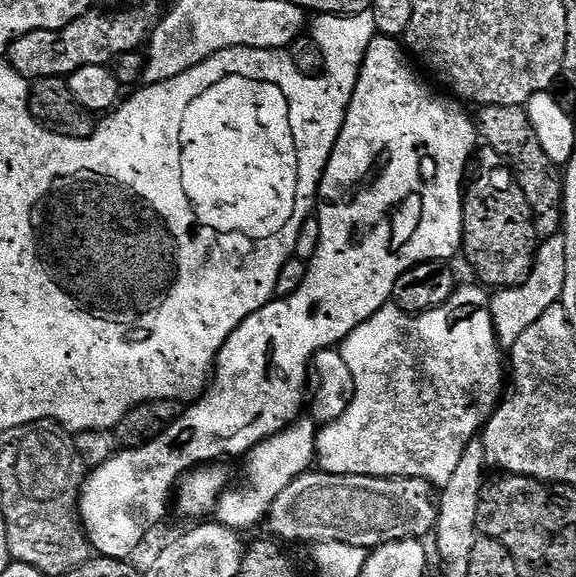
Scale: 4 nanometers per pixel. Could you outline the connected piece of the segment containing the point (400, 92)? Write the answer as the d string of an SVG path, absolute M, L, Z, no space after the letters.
M376 35L369 47L366 48L366 58L362 61L362 70L358 76L356 91L346 108L344 127L336 139L336 147L328 159L322 182L318 185L316 216L320 223L320 243L308 264L299 257L293 256L288 263L284 263L284 267L280 267L280 275L276 278L276 291L274 292L277 299L268 302L260 311L248 315L248 319L244 319L244 323L240 323L240 327L236 327L236 331L232 331L232 335L228 335L224 347L220 347L218 360L214 362L212 380L209 382L206 392L197 401L187 404L179 412L178 418L160 436L154 437L148 444L135 449L123 448L115 457L108 459L108 463L93 466L87 472L78 499L78 511L82 519L82 527L86 530L86 538L90 541L91 550L95 554L119 559L129 558L131 556L129 553L134 553L141 547L146 532L165 515L166 508L172 505L172 494L185 474L199 465L218 463L226 459L222 457L245 458L261 441L294 424L299 417L303 416L302 404L305 401L307 404L308 401L308 374L312 369L314 355L321 349L335 348L339 343L346 340L351 331L363 325L372 315L376 315L376 311L384 308L394 296L396 279L400 279L400 275L404 275L404 271L408 271L425 261L449 262L454 259L450 257L459 256L462 247L464 178L467 176L466 164L469 161L471 164L472 154L476 149L476 144L474 145L476 125L471 114L469 117L461 109L463 106L453 96L447 95L445 92L442 92L443 94L437 93L432 86L425 85L421 75L410 66L409 60L411 61L411 58L408 56L407 50L392 37Z

